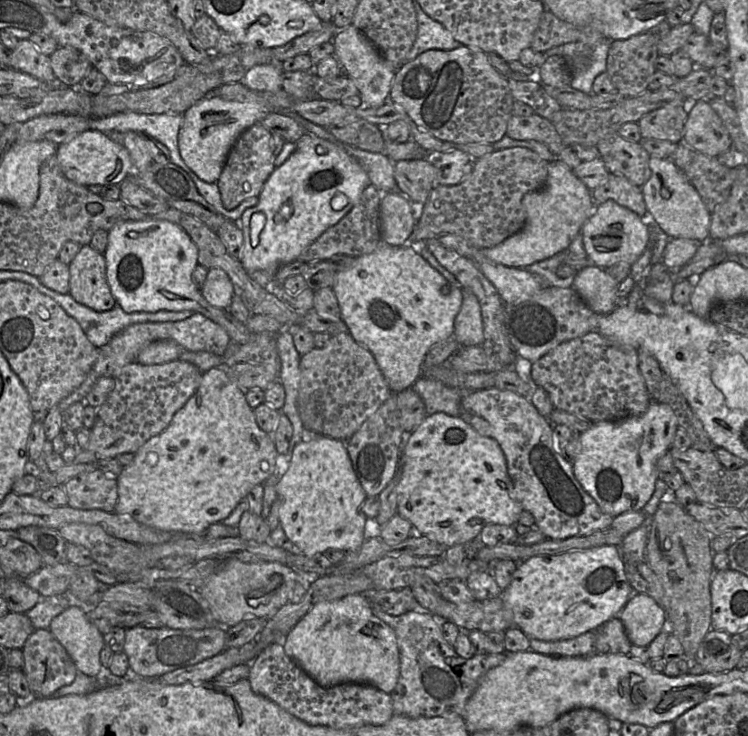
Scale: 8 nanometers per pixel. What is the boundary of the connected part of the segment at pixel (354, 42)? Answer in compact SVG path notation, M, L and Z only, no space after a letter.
M350 24L343 29L339 29L332 39L334 56L342 65L349 77L356 85L361 105L366 108L379 107L389 100L389 93L395 68L388 63L378 52L375 46L362 34L359 29Z

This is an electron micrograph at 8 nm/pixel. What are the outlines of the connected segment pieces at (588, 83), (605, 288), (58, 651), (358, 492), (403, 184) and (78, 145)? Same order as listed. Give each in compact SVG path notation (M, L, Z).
M607 38L593 47L585 46L580 42L570 42L549 49L544 53L545 58L552 55L566 58L574 70L571 87L585 94L591 94L595 78L606 72L610 45L611 40Z
M589 264L576 273L572 287L595 313L607 314L617 306L618 285L606 269Z
M35 629L22 648L24 665L21 669L28 681L32 697L50 697L59 688L71 684L77 676L77 668L49 629Z
M307 436L294 447L287 470L276 482L276 491L279 525L288 540L307 557L323 554L330 549L356 551L372 532L373 520L361 512L367 496L353 469L344 441L327 436Z
M426 159L399 160L393 163L398 191L417 207L423 205L435 186L435 168Z
M89 129L63 142L58 145L55 155L63 174L69 180L84 186L120 184L133 173L133 163L127 148L99 130Z

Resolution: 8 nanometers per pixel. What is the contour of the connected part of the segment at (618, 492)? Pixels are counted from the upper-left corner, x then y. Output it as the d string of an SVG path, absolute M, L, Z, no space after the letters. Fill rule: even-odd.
M652 399L646 412L642 415L630 416L618 421L593 422L592 426L589 429L581 432L580 434L579 452L573 462L573 473L575 475L575 478L581 484L583 489L595 500L602 512L609 514L612 517L616 517L628 511L641 511L655 491L655 485L658 479L656 462L672 447L672 440L675 436L677 428L678 421L671 407L668 404L660 403Z

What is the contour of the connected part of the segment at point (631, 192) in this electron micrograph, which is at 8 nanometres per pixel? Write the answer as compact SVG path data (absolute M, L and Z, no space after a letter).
M609 173L606 180L592 191L592 197L596 205L612 200L639 217L644 217L647 212L642 188L632 184L623 176Z

